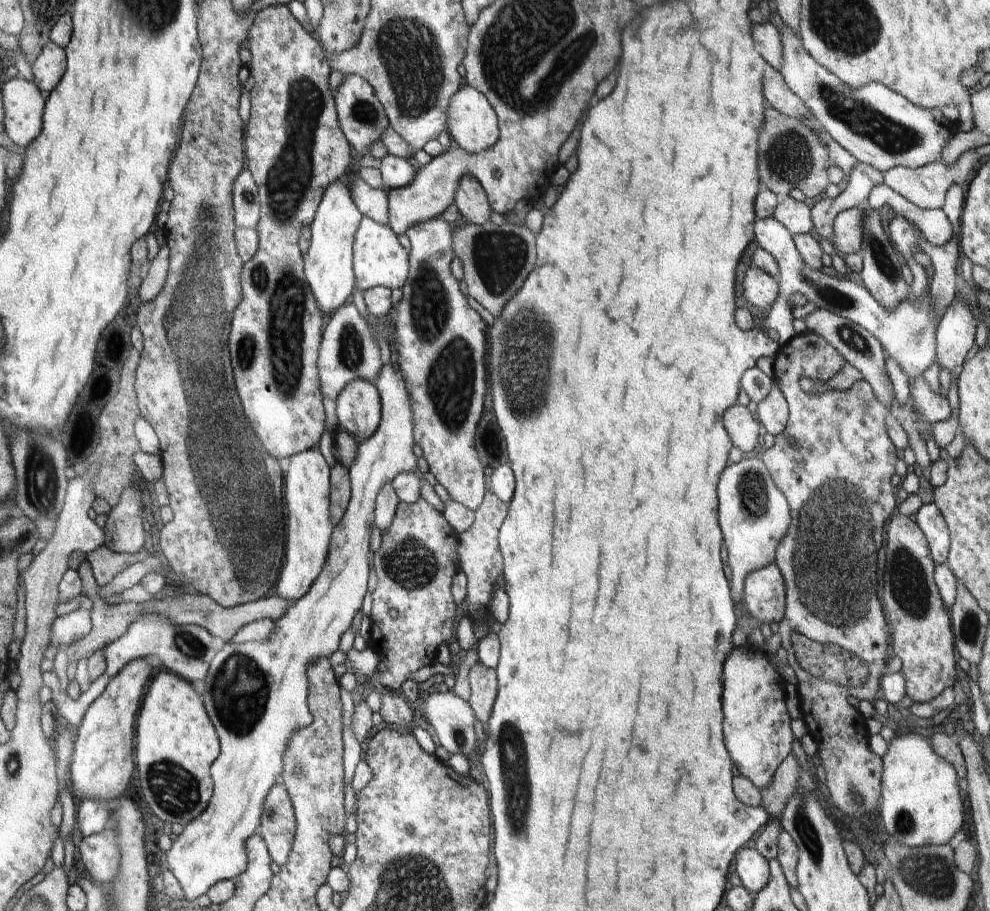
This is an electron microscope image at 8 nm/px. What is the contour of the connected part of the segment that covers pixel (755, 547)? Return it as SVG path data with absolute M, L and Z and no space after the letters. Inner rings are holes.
M743 458L738 464L726 466L718 482L718 502L720 528L732 568L732 598L738 604L743 599L744 581L748 574L774 563L776 549L790 526L790 507L760 458Z

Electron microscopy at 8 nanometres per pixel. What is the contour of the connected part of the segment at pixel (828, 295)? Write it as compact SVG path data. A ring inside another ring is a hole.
M774 217L756 220L754 234L756 234L756 240L760 247L768 254L772 254L772 258L776 260L778 270L780 270L780 278L777 281L779 297L769 310L764 326L766 329L776 330L781 343L790 336L787 315L790 302L788 300L792 298L792 294L804 294L804 298L818 306L818 309L828 310L832 314L847 318L871 332L880 341L884 350L888 352L889 358L894 358L896 362L900 363L900 368L908 376L908 382L922 376L925 370L937 363L936 324L939 322L936 322L936 316L932 314L932 308L930 308L932 304L930 304L928 292L924 292L916 302L912 302L910 299L904 300L894 310L888 310L876 302L876 297L872 296L865 286L860 286L847 277L829 276L823 274L822 269L812 270L806 266L794 244L793 234Z

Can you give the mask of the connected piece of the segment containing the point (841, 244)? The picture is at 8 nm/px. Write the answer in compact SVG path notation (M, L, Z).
M859 206L842 211L836 216L832 238L836 253L847 255L859 252L862 248L862 224L864 224L864 209Z

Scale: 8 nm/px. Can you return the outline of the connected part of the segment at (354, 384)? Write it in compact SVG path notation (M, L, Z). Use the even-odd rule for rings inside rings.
M352 380L336 398L335 413L341 429L348 431L356 440L365 441L376 432L381 421L381 398L373 383L366 380Z

